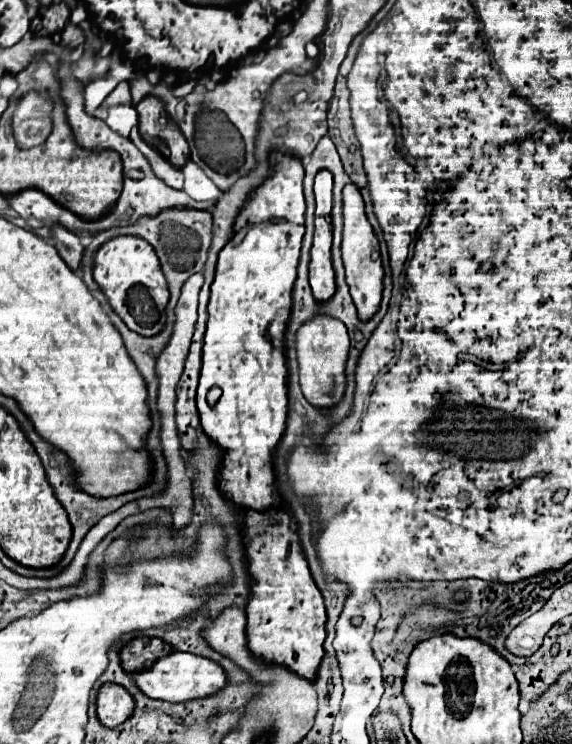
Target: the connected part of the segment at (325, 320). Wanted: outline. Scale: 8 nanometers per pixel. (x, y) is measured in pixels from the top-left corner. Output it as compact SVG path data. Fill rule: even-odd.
M313 316L297 332L297 358L301 374L301 390L311 406L333 408L341 402L347 380L345 366L349 356L349 336L343 322L331 316Z

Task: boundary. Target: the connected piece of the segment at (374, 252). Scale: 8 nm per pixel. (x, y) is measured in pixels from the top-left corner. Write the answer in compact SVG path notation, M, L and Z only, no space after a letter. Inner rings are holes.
M351 182L343 188L343 218L345 218L345 226L343 226L341 250L343 250L345 272L347 272L347 284L349 284L349 292L351 292L359 318L367 322L373 318L373 314L379 310L379 304L381 304L383 266L381 266L381 256L379 256L379 240L377 240L371 224L367 222L363 198L361 198L357 186Z

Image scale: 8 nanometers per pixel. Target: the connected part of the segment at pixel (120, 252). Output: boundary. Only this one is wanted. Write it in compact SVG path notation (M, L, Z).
M119 236L109 240L95 254L95 282L109 298L111 308L121 316L129 330L141 336L155 336L163 330L165 306L169 302L167 280L161 272L153 246L137 236Z

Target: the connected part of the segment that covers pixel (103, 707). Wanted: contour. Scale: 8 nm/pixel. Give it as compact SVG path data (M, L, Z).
M103 684L97 692L97 718L103 726L115 728L133 714L135 702L119 684Z

